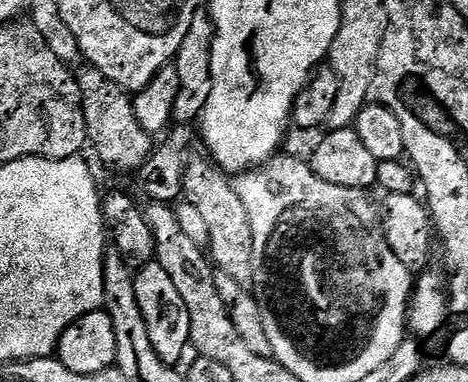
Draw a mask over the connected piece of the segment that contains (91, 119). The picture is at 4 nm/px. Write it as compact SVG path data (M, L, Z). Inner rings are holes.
M86 67L82 74L79 72L76 80L78 89L82 92L82 110L86 120L89 148L94 148L95 155L104 164L111 165L122 173L133 174L154 152L156 141L140 127L140 119L136 119L131 94L93 67Z

